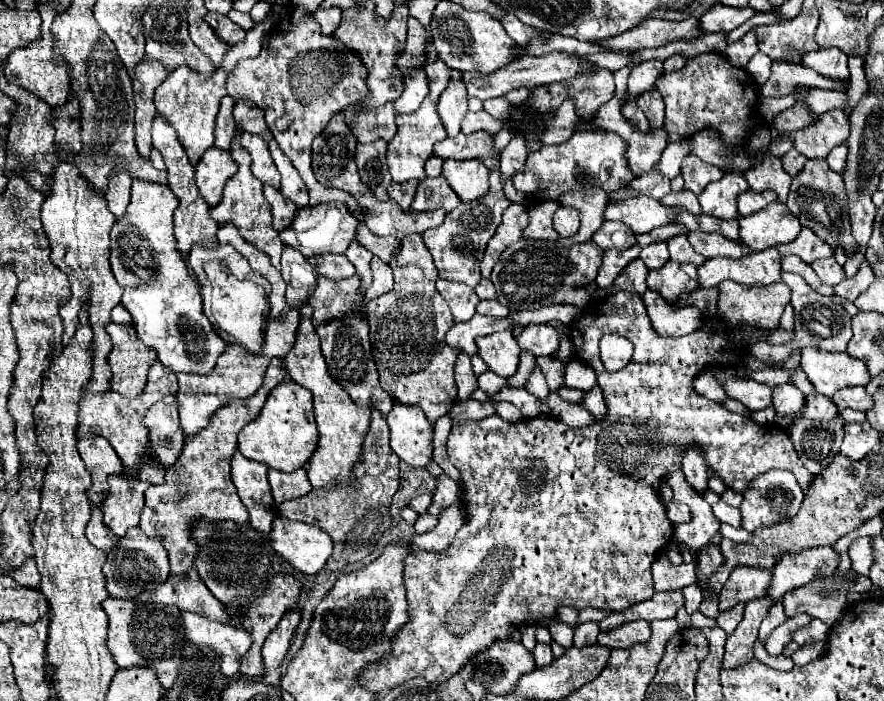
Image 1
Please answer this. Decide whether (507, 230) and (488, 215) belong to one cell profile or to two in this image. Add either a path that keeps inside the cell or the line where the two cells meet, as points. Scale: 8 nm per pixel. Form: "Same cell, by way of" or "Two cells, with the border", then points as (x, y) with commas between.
Two cells, with the border (482, 261), (487, 244), (491, 241), (494, 233), (496, 233), (496, 229), (498, 229), (498, 225), (501, 223), (502, 215), (511, 204)

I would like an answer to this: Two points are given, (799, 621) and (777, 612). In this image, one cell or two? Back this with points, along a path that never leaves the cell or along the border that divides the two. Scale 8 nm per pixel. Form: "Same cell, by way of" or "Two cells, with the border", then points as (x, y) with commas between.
Two cells, with the border (765, 645), (774, 629), (783, 625), (787, 618)

